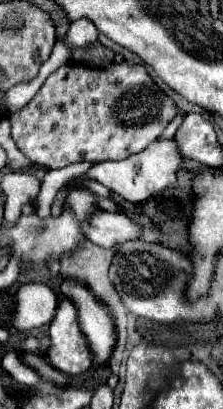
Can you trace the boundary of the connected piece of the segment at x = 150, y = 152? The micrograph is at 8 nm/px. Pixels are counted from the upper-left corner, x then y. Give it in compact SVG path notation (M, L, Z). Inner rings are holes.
M169 139L169 141L153 141L143 151L139 151L135 155L129 155L123 161L97 163L95 167L89 169L87 177L97 179L101 185L105 185L107 189L115 191L117 195L121 195L129 203L141 203L149 195L155 195L155 193L163 191L163 187L177 183L175 171L177 171L179 163L181 163L181 155L179 155L173 139Z

